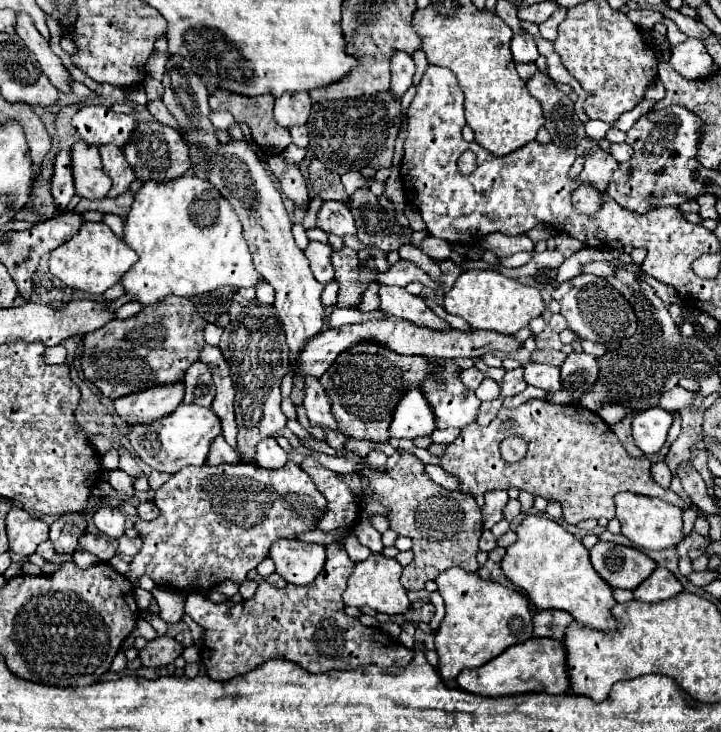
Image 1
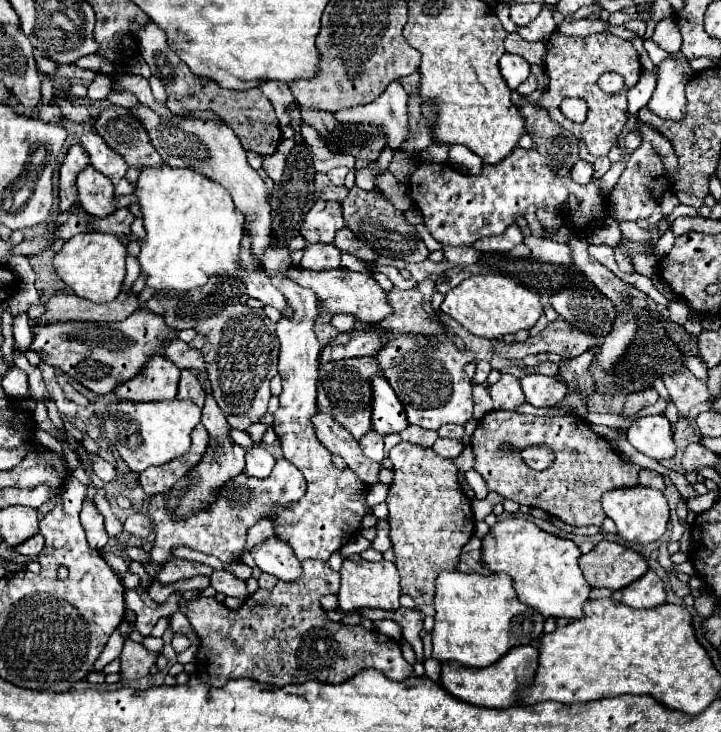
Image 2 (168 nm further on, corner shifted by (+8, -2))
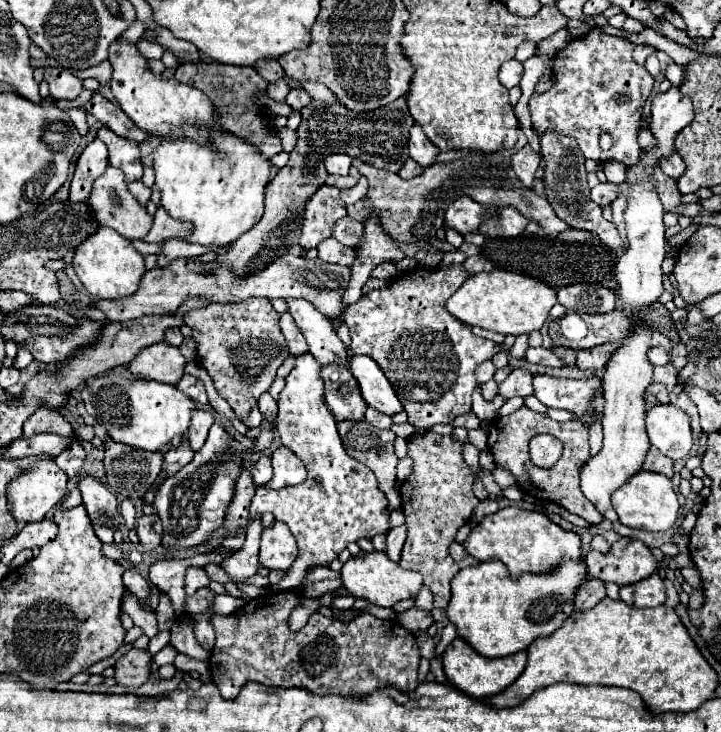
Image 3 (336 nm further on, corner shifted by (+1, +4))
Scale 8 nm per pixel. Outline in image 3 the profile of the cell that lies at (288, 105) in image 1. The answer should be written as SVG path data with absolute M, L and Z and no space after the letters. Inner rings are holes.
M258 61L256 63L256 71L268 81L268 83L276 83L280 79L284 79L284 69L276 63L276 61Z

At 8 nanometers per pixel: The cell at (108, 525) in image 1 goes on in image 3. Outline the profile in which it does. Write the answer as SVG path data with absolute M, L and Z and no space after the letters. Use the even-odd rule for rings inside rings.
M84 477L78 483L78 489L82 491L82 503L88 511L94 533L102 543L114 543L114 523L120 515L116 495L110 493L106 485L102 485L94 477Z

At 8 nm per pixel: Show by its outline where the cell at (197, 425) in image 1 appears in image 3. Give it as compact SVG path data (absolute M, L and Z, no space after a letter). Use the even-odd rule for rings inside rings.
M108 371L92 379L82 389L82 401L86 411L106 427L114 441L144 451L160 451L162 447L170 445L172 437L184 435L190 427L192 413L198 409L196 403L188 399L188 395L178 391L178 387L158 381L134 379L116 371Z

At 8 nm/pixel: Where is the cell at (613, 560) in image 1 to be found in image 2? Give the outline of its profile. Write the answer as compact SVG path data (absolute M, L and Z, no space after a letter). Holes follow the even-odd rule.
M601 541L591 553L581 555L579 567L591 587L605 587L611 591L627 587L649 569L641 553L611 541Z

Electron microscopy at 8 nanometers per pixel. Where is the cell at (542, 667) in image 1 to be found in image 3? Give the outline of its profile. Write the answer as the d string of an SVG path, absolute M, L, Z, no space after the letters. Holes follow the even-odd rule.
M456 637L450 647L444 651L442 655L442 665L444 665L444 673L448 677L448 681L464 691L466 695L474 697L474 699L490 699L498 693L502 693L504 689L508 689L508 685L512 685L520 673L526 667L526 651L520 651L516 655L508 655L502 659L486 659L482 655L478 655L464 639Z

